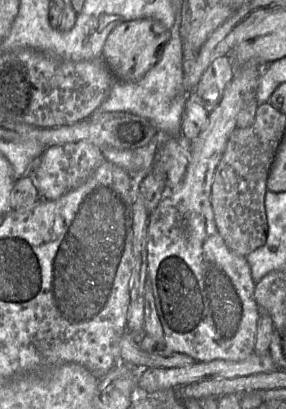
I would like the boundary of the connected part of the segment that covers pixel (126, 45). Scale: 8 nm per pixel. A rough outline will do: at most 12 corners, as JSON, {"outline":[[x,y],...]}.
{"outline":[[150,17],[109,34],[101,58],[117,82],[157,64],[170,29]]}

